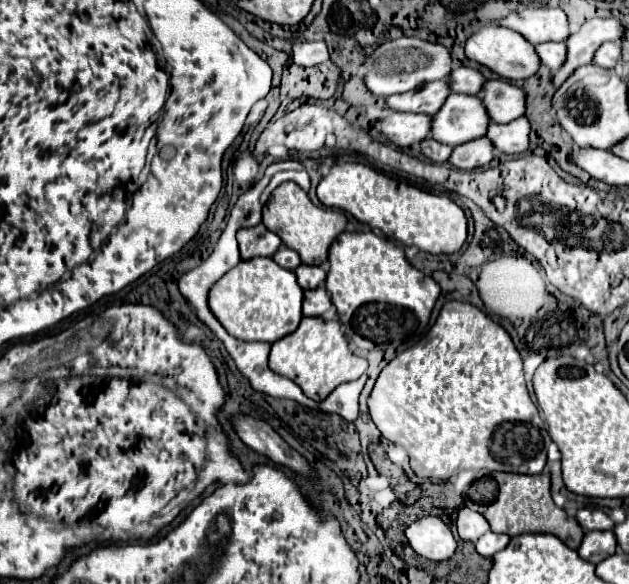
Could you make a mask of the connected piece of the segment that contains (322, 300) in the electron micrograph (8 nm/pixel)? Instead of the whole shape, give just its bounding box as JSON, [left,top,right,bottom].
[303,285,331,315]

